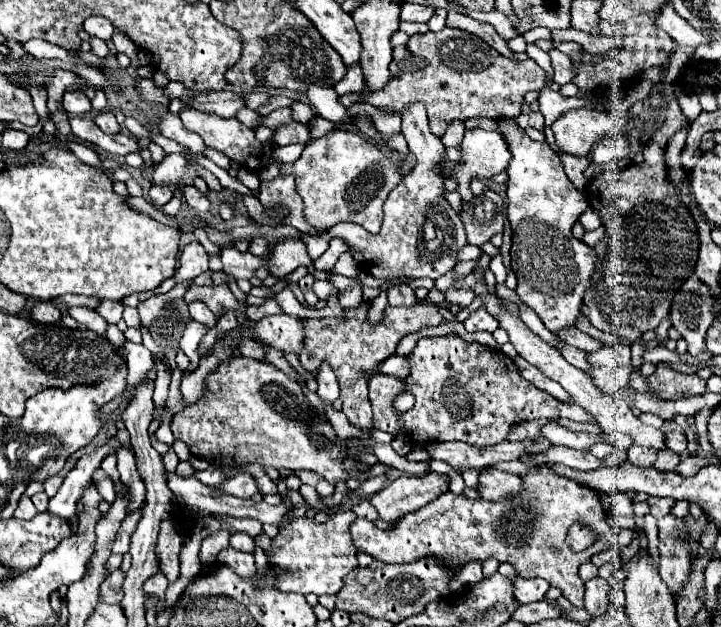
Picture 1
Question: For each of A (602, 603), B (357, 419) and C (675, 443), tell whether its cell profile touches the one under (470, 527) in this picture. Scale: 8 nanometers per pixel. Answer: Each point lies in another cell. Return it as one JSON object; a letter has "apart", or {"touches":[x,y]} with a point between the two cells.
{"A":{"touches":[583,595]},"B":"apart","C":"apart"}

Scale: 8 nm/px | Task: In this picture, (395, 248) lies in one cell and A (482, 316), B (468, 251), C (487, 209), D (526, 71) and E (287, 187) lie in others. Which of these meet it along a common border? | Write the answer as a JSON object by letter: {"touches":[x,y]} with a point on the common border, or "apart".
{"A":"apart","B":{"touches":[458,250]},"C":{"touches":[463,227]},"D":{"touches":[427,116]},"E":{"touches":[302,232]}}

